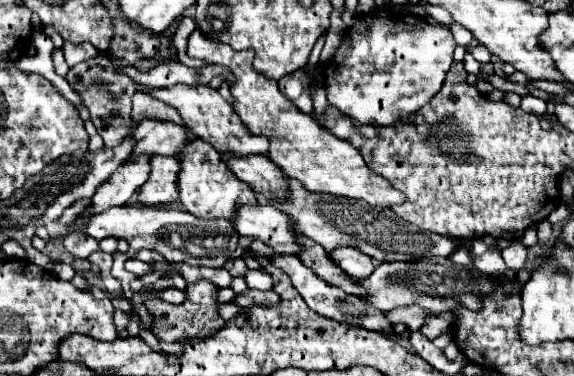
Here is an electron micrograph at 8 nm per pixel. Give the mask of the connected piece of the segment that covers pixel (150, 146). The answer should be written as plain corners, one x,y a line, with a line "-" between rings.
143,119
131,131
131,139
135,143
131,155
175,155
187,143
183,125
151,119

